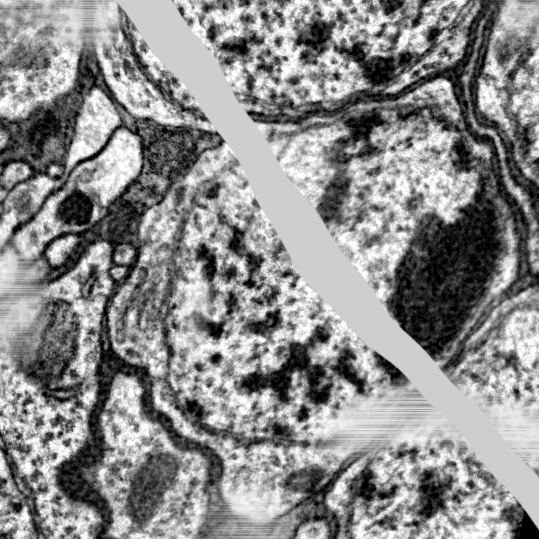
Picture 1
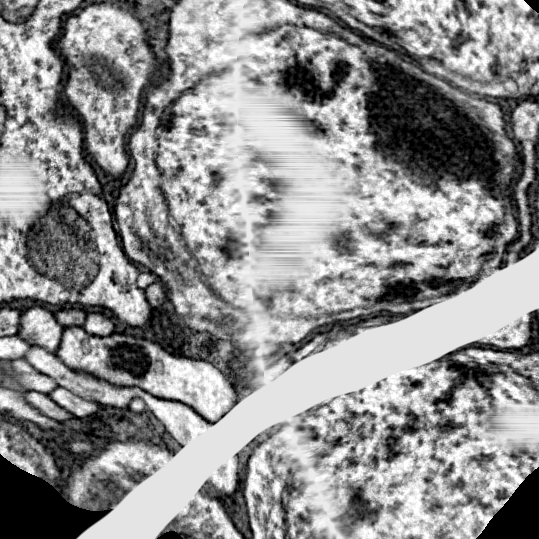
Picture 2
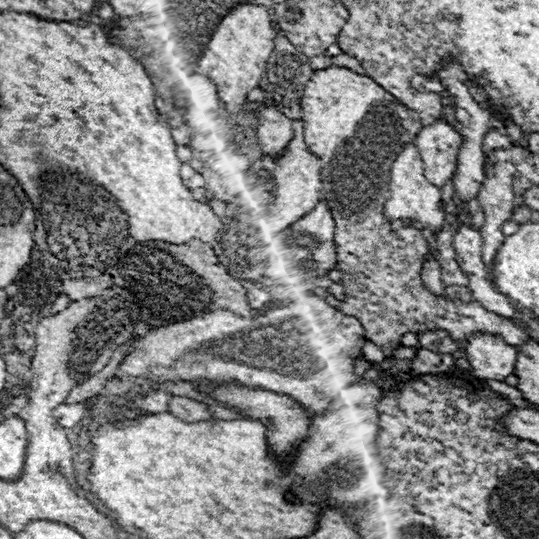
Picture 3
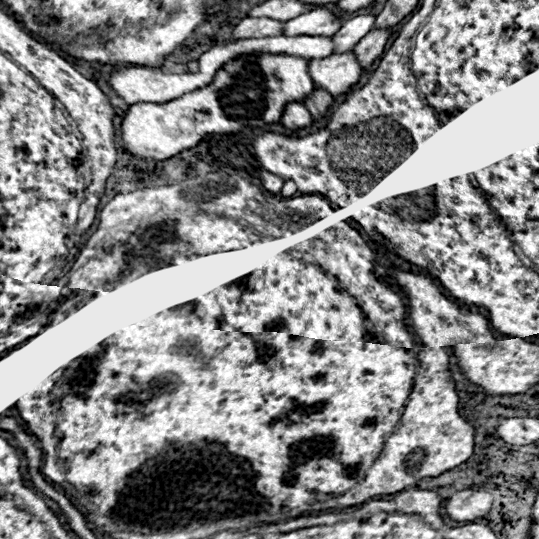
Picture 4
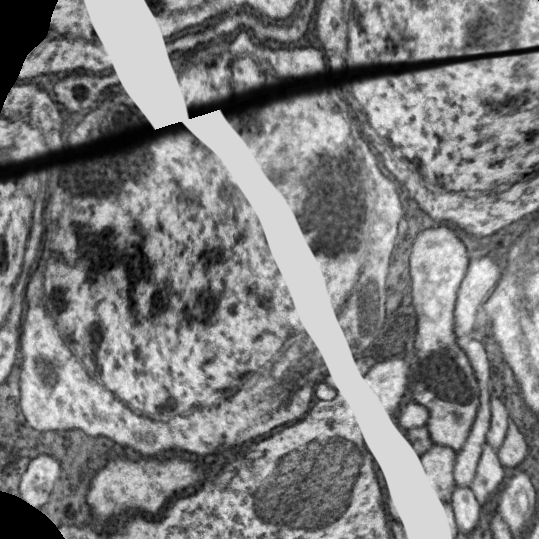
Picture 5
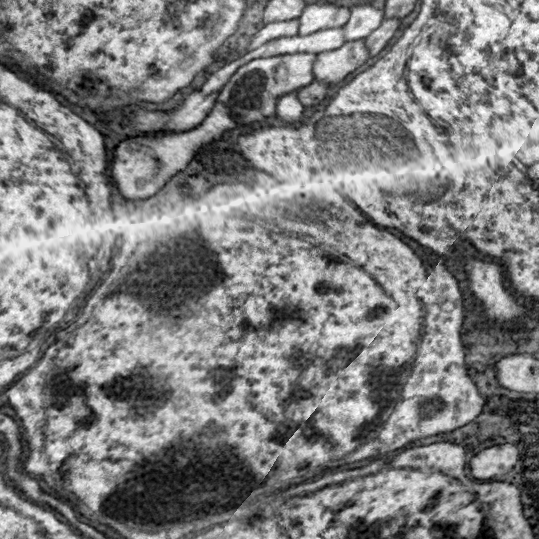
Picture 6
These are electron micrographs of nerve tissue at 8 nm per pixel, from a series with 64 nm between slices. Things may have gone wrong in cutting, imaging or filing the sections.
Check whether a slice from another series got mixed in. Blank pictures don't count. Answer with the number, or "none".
3

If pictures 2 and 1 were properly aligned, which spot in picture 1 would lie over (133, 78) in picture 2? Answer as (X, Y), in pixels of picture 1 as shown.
(173, 470)

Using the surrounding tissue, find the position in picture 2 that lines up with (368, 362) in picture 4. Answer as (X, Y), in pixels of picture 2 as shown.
(209, 128)

